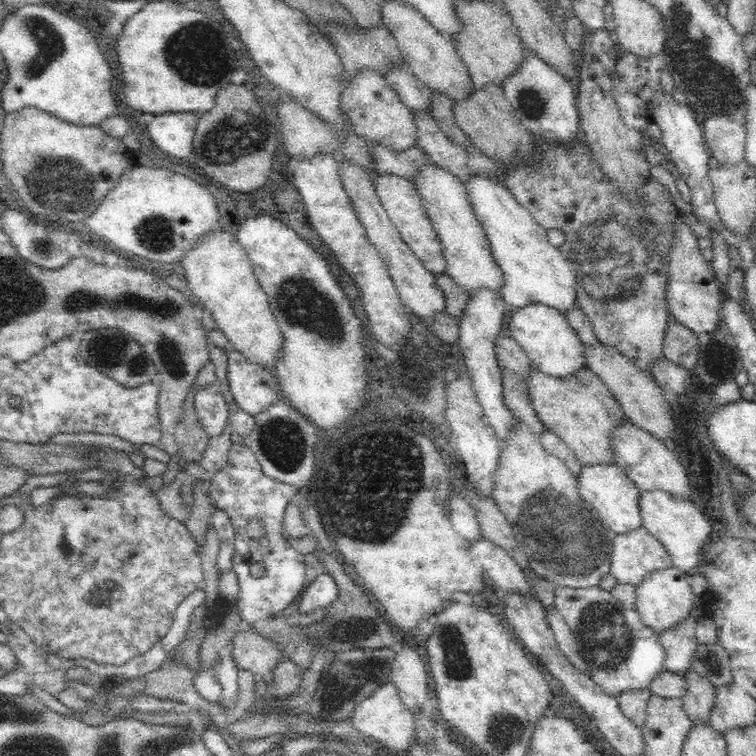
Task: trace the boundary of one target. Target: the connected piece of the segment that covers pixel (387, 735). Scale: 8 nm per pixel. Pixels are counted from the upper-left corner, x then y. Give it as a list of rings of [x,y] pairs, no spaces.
[[[386,682],[382,684],[378,690],[374,690],[368,698],[364,698],[352,720],[356,730],[360,730],[366,738],[376,738],[378,742],[382,742],[388,750],[394,752],[406,752],[410,750],[410,746],[414,746],[416,740],[416,732],[414,732],[414,714],[406,708],[406,704],[402,702],[400,694],[398,694],[398,686],[394,682]]]

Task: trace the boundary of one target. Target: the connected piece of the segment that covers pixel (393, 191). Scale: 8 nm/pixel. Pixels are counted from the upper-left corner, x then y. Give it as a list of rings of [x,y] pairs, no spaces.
[[[386,174],[386,176],[380,176],[374,182],[374,190],[380,196],[380,202],[384,204],[390,220],[398,228],[402,240],[412,248],[412,252],[420,258],[420,262],[428,270],[432,270],[434,274],[444,274],[446,268],[448,268],[448,262],[442,254],[442,244],[438,240],[438,234],[432,228],[432,222],[426,214],[426,208],[422,206],[422,200],[420,200],[418,190],[414,188],[414,182],[406,180],[406,178],[400,178],[400,176],[394,176],[394,174]]]

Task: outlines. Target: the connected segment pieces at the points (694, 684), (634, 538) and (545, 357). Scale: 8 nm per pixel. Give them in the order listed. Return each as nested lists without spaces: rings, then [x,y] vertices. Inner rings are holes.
[[[686,670],[684,680],[688,686],[686,694],[682,696],[684,710],[688,712],[690,720],[702,720],[704,724],[710,724],[710,710],[716,704],[716,684],[694,670]]]
[[[640,526],[626,534],[616,534],[610,556],[610,574],[620,582],[638,586],[648,574],[672,568],[672,556],[664,544]]]
[[[528,304],[524,308],[518,308],[518,312],[510,318],[508,326],[508,336],[514,338],[520,348],[526,352],[528,360],[532,360],[532,366],[540,370],[540,374],[546,374],[550,378],[570,378],[578,370],[588,368],[588,360],[584,360],[584,342],[576,334],[576,330],[568,324],[566,316],[562,310],[556,310],[552,306],[544,304]]]

